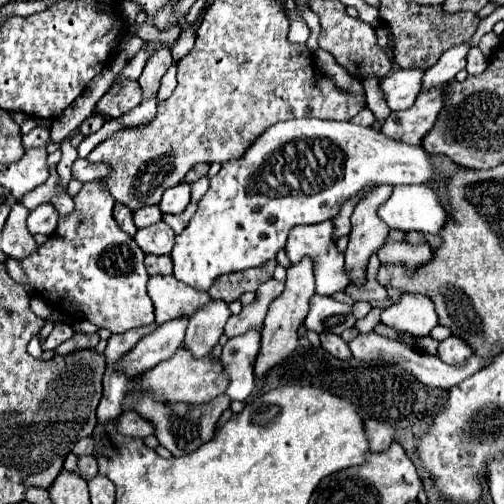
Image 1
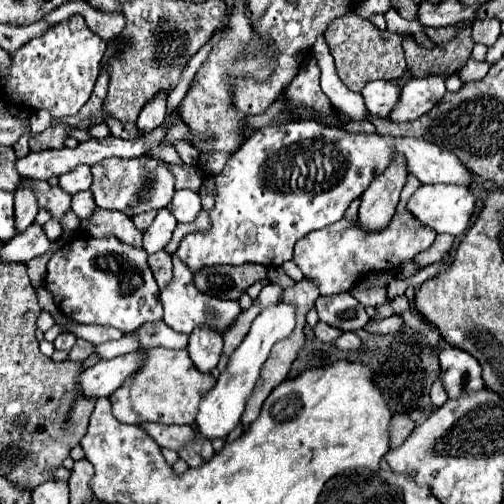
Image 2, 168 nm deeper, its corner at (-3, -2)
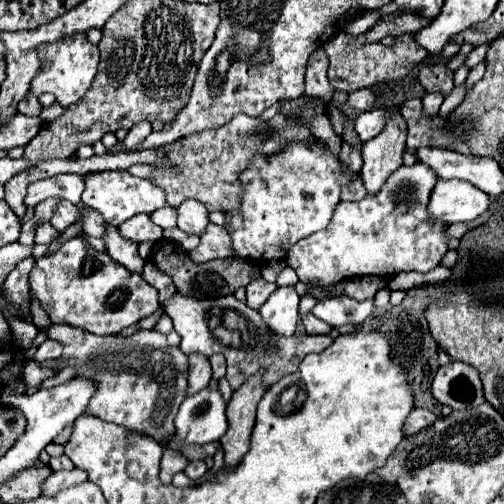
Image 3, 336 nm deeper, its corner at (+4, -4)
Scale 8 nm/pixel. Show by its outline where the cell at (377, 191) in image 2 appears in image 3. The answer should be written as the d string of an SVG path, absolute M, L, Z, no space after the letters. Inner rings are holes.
M400 114L388 118L386 128L362 146L364 166L360 170L364 188L368 194L378 194L380 186L400 168L402 154L406 150L406 122Z

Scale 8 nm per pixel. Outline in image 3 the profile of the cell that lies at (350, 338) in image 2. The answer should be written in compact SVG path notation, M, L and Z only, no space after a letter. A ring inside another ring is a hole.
M176 292L172 298L166 298L162 302L164 312L172 318L174 330L180 334L182 344L180 350L184 354L204 354L212 356L214 352L220 352L228 360L228 382L236 390L248 376L252 376L256 370L264 368L264 384L272 386L282 376L296 372L298 364L312 352L326 350L334 338L332 336L276 336L272 334L260 314L252 308L248 308L244 302L236 300L234 296L224 296L216 300L196 300L192 296L182 296Z

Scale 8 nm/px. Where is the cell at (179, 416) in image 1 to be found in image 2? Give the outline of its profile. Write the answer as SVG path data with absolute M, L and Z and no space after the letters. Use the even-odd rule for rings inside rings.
M197 436L195 442L187 444L187 448L183 448L183 452L179 452L181 460L185 460L189 464L189 468L199 468L205 462L209 462L213 458L213 448L211 448L211 440Z

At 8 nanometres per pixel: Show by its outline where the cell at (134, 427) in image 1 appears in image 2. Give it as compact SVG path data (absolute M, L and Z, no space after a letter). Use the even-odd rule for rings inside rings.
M143 424L141 426L151 438L161 446L179 452L185 444L195 440L195 428L193 426L163 426L163 424Z

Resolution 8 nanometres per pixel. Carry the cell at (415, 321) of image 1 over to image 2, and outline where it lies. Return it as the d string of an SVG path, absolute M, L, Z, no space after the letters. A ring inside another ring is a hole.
M395 314L395 316L391 316L391 318L383 318L383 320L369 320L367 324L365 324L365 330L369 332L369 334L389 334L389 332L397 332L397 330L401 330L401 324L403 324L403 320Z

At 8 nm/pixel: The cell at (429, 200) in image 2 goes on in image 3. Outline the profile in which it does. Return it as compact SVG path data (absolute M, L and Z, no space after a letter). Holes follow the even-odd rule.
M438 180L430 200L428 216L432 222L456 224L476 220L488 210L488 194L464 180Z

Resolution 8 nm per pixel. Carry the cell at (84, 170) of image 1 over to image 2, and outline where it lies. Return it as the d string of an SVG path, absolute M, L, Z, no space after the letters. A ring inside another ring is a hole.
M79 166L79 168L59 176L59 188L63 188L71 196L81 190L87 190L89 186L91 186L91 170L87 166Z

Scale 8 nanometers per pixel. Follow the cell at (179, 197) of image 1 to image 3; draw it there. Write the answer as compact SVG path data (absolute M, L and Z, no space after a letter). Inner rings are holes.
M184 200L178 208L178 228L188 234L202 234L208 220L208 210L196 200Z

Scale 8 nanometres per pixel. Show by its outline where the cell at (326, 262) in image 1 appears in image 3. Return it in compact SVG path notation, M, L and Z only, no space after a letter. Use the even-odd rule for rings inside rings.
M416 162L410 168L400 166L376 196L366 196L360 202L340 202L338 208L334 210L330 226L326 226L318 234L310 234L308 238L296 242L296 246L288 250L286 264L296 270L300 282L306 282L312 286L332 286L336 282L342 282L354 276L374 274L380 278L392 278L398 272L410 272L410 270L428 272L436 268L442 256L446 254L448 240L450 240L444 234L446 226L430 222L426 212L426 202L436 180L438 180L436 174L420 162Z

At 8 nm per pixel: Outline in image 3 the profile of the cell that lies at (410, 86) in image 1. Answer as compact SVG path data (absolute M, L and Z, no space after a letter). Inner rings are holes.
M370 88L356 90L356 92L352 92L352 94L348 96L348 106L350 106L350 108L356 108L356 110L362 110L362 112L374 108L376 102L378 102L378 98L376 98L376 94L374 94Z

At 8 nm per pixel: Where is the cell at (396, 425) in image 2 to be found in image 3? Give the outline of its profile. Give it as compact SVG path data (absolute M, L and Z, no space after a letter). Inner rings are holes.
M414 408L414 410L408 414L406 422L404 422L404 436L412 436L412 434L428 428L436 418L438 418L438 416L436 416L434 412L430 412L430 410Z

